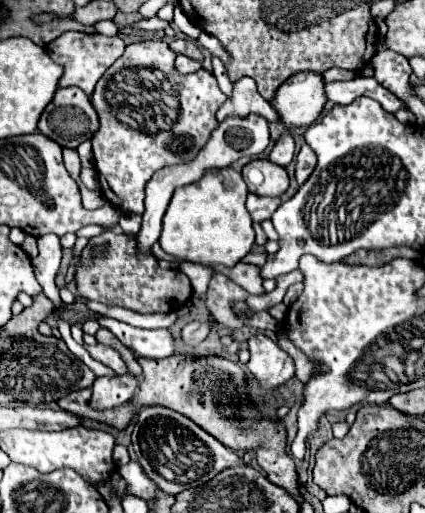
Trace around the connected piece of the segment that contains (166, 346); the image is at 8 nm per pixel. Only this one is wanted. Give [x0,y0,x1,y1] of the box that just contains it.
[100,317,174,359]

